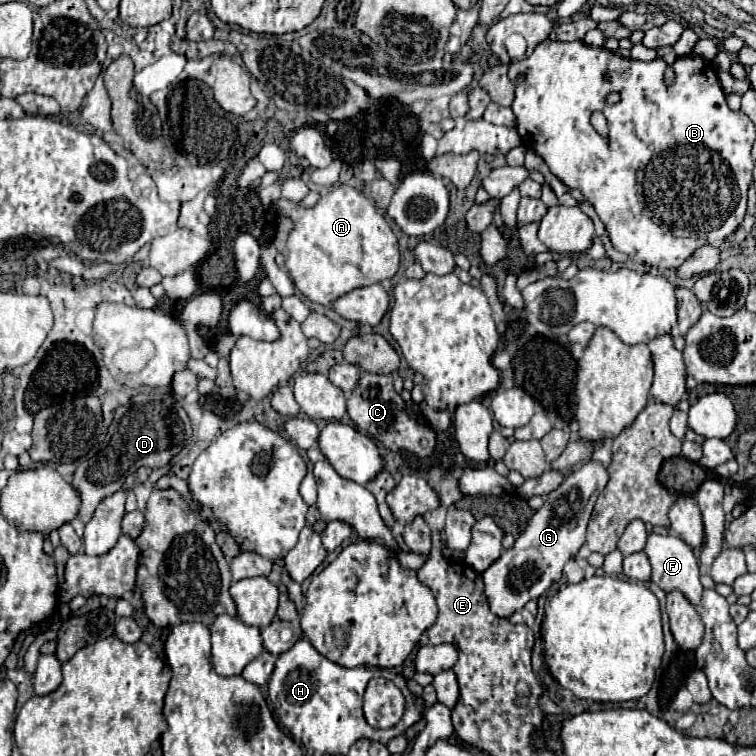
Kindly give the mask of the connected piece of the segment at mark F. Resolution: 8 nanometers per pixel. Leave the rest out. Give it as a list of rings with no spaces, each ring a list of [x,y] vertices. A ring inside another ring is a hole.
[[[650,533],[646,547],[644,547],[650,565],[652,565],[652,581],[664,589],[664,591],[672,591],[672,589],[680,589],[690,603],[698,603],[702,597],[702,585],[700,585],[700,573],[698,573],[698,561],[696,561],[696,553],[694,549],[682,541],[678,535],[658,535],[658,533]]]

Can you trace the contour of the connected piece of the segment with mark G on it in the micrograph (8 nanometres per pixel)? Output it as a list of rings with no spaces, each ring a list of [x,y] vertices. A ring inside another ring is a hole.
[[[588,461],[576,473],[570,473],[564,483],[548,495],[550,499],[544,501],[538,513],[518,535],[514,549],[504,551],[502,557],[482,573],[484,593],[494,615],[510,619],[510,615],[520,611],[530,599],[538,599],[552,583],[560,581],[562,567],[570,557],[578,553],[584,543],[586,525],[594,509],[594,501],[606,487],[606,483],[608,469],[600,461]],[[592,493],[596,495],[592,497]]]

